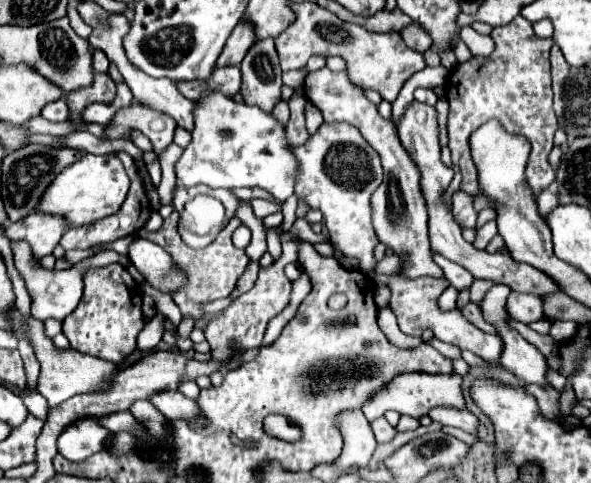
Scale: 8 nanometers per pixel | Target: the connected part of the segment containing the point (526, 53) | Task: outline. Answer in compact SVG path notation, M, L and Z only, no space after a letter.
M521 16L513 18L505 26L497 26L491 32L495 50L489 56L473 56L467 62L457 64L447 82L445 96L449 102L447 132L449 132L449 150L453 162L461 166L461 188L465 194L479 194L477 166L471 158L469 136L487 120L495 118L509 134L521 134L531 142L531 154L525 170L525 180L537 198L553 180L555 172L551 170L547 156L553 148L553 134L557 132L557 118L551 108L551 74L549 74L549 50L553 38L539 38L533 32L533 24Z

